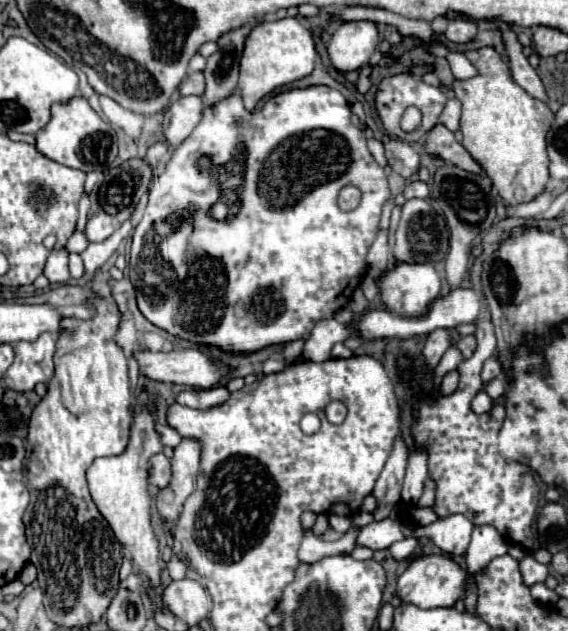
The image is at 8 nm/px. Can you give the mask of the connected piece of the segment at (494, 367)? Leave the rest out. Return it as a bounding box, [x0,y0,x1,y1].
[481,356,501,388]

